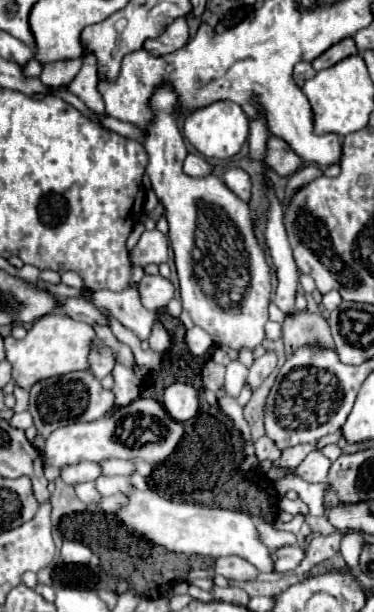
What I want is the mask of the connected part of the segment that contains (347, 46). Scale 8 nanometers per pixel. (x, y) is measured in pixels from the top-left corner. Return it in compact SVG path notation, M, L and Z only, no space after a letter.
M351 37L331 45L325 53L321 53L315 61L313 61L313 69L315 71L321 71L321 69L327 69L327 67L333 67L335 63L343 61L345 57L351 57L351 55L357 55L357 45Z

